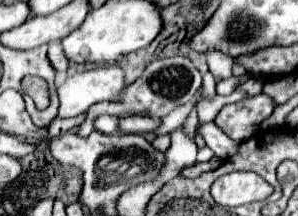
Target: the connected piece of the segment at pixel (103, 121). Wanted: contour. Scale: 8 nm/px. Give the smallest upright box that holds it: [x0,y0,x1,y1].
[94,116,120,134]

